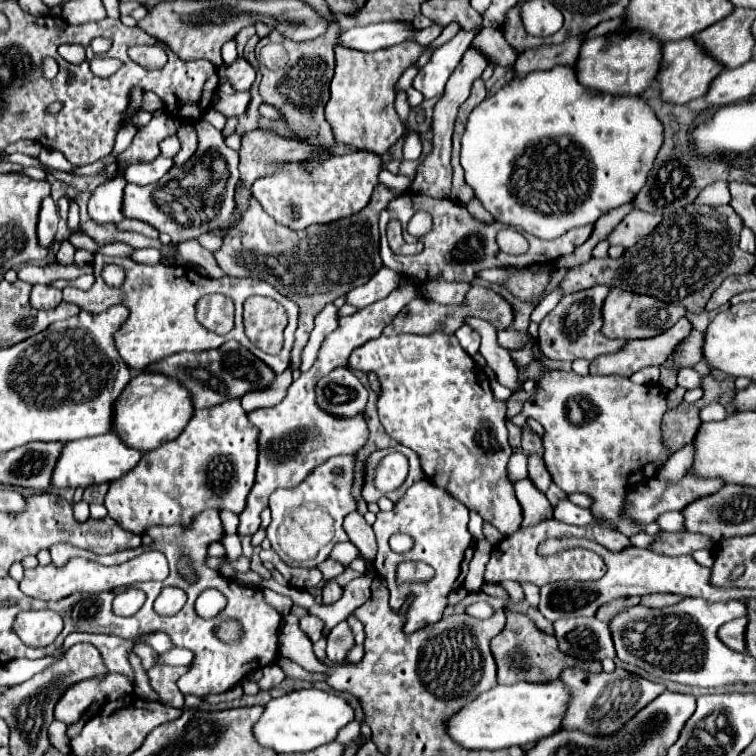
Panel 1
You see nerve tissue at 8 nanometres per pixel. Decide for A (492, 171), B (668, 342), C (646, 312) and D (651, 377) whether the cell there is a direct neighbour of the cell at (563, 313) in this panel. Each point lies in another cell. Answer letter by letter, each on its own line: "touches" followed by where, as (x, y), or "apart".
A: apart
B: touches (609, 353)
C: touches (603, 321)
D: apart

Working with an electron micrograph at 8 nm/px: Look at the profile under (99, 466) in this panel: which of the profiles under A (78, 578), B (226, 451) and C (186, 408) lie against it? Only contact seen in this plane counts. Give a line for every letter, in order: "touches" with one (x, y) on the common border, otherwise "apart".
A: apart
B: touches (129, 470)
C: touches (126, 444)

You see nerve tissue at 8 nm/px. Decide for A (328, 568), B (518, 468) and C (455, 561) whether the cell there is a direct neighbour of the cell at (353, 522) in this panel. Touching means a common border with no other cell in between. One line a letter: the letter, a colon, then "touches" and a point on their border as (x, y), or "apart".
A: apart
B: apart
C: touches (376, 543)

